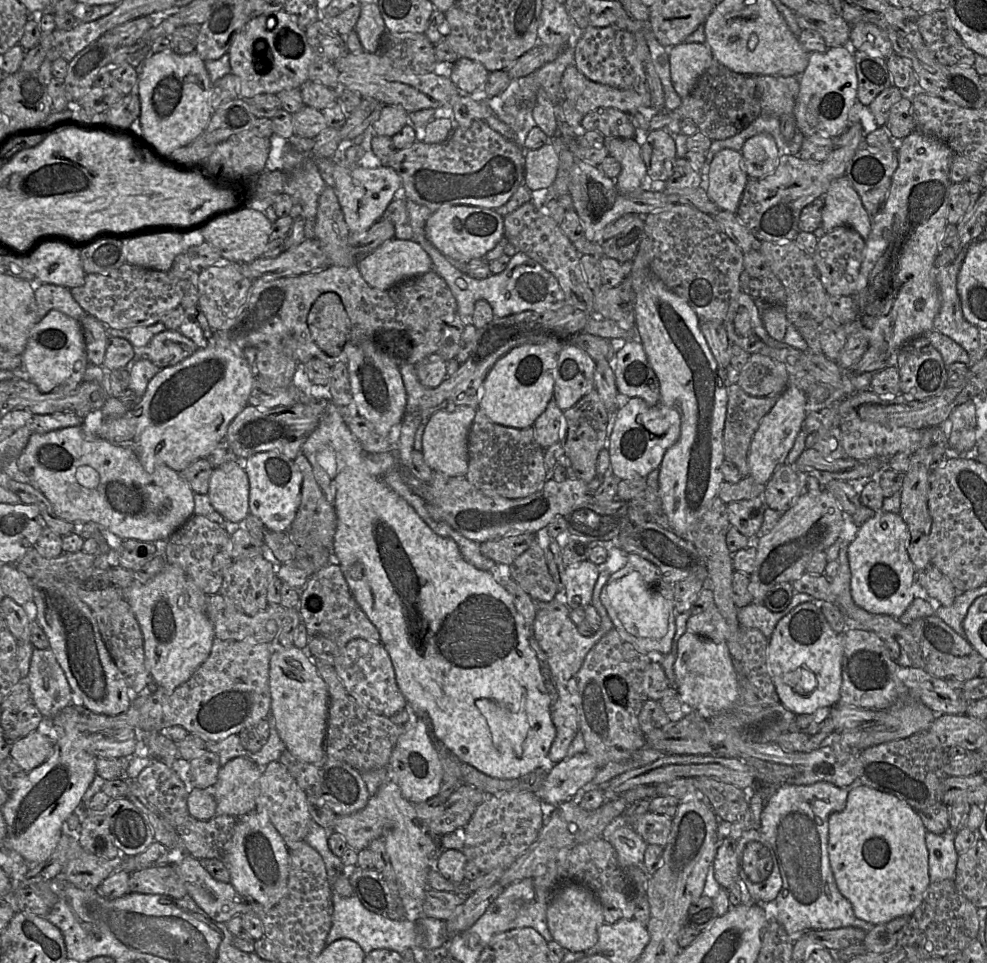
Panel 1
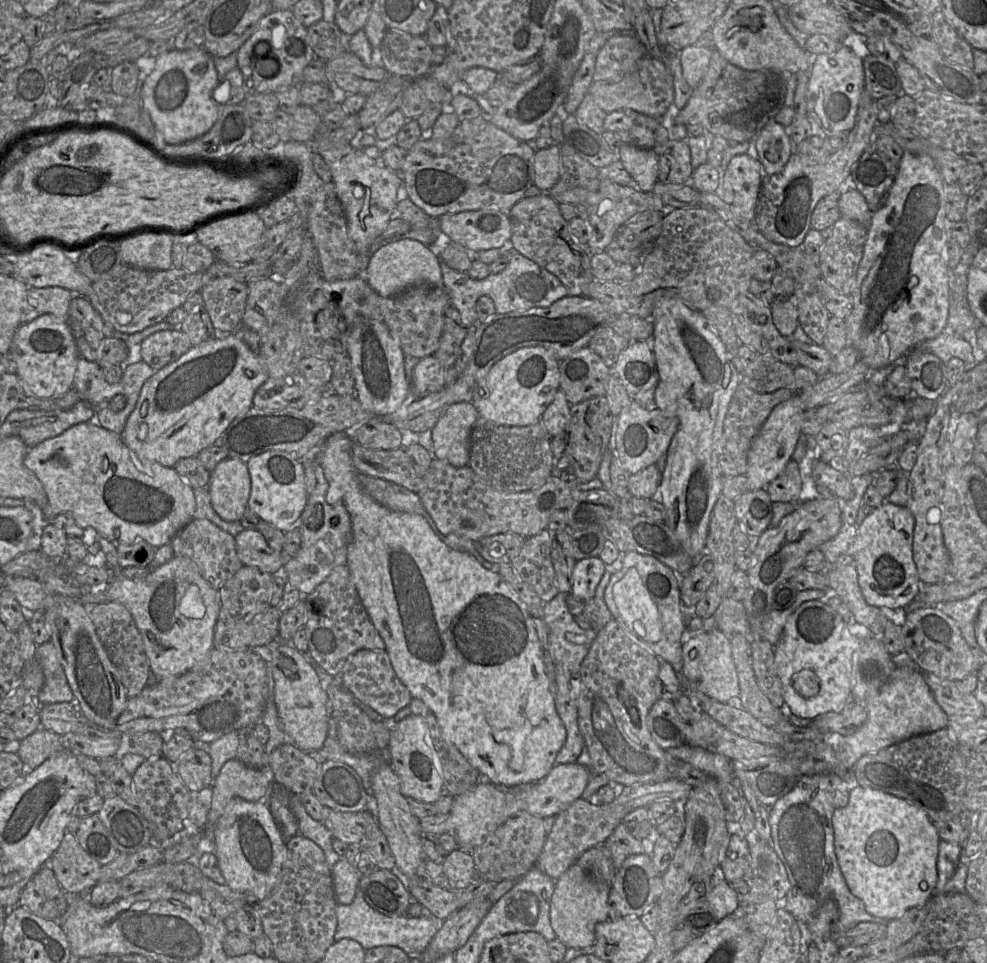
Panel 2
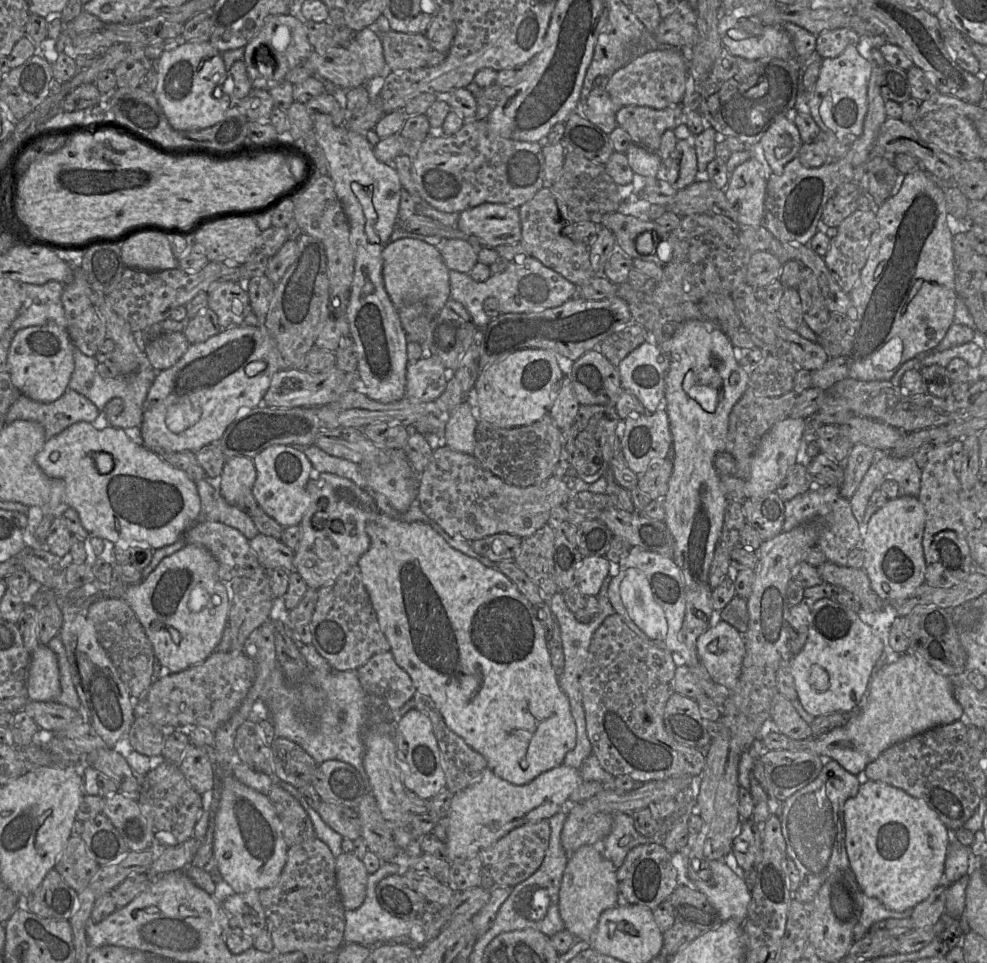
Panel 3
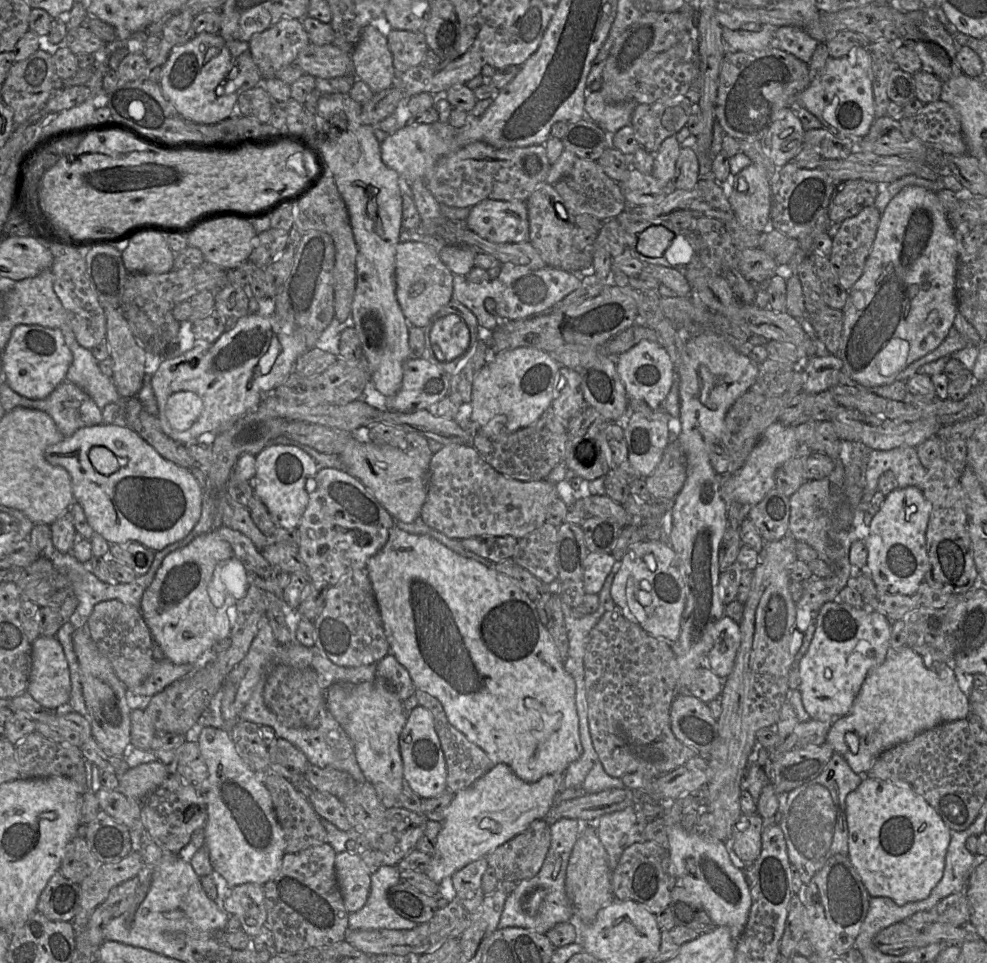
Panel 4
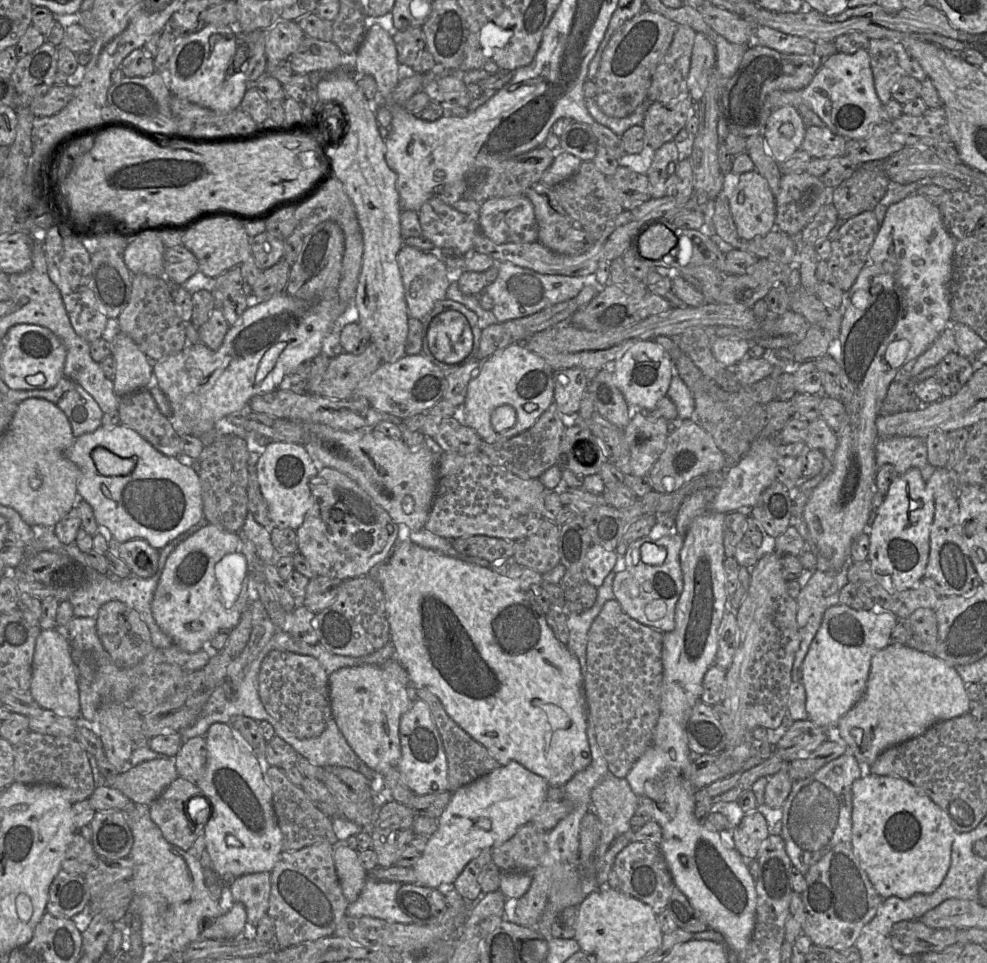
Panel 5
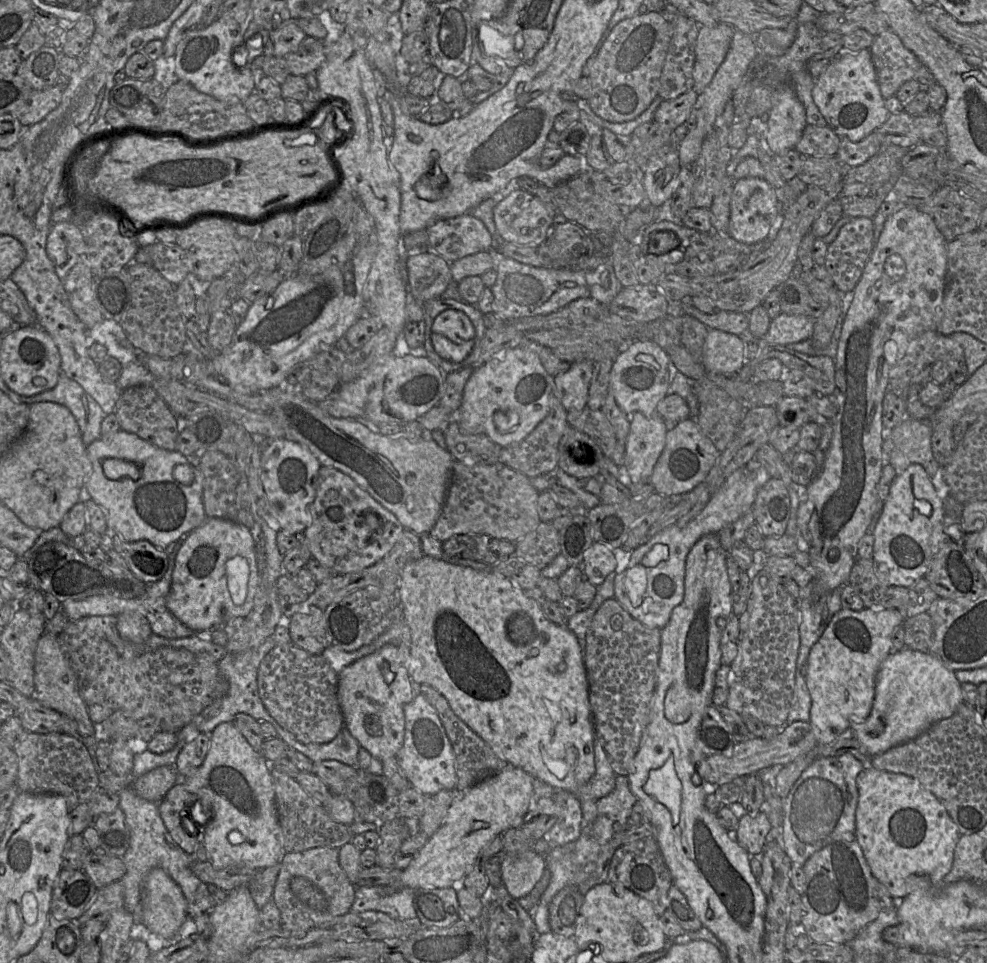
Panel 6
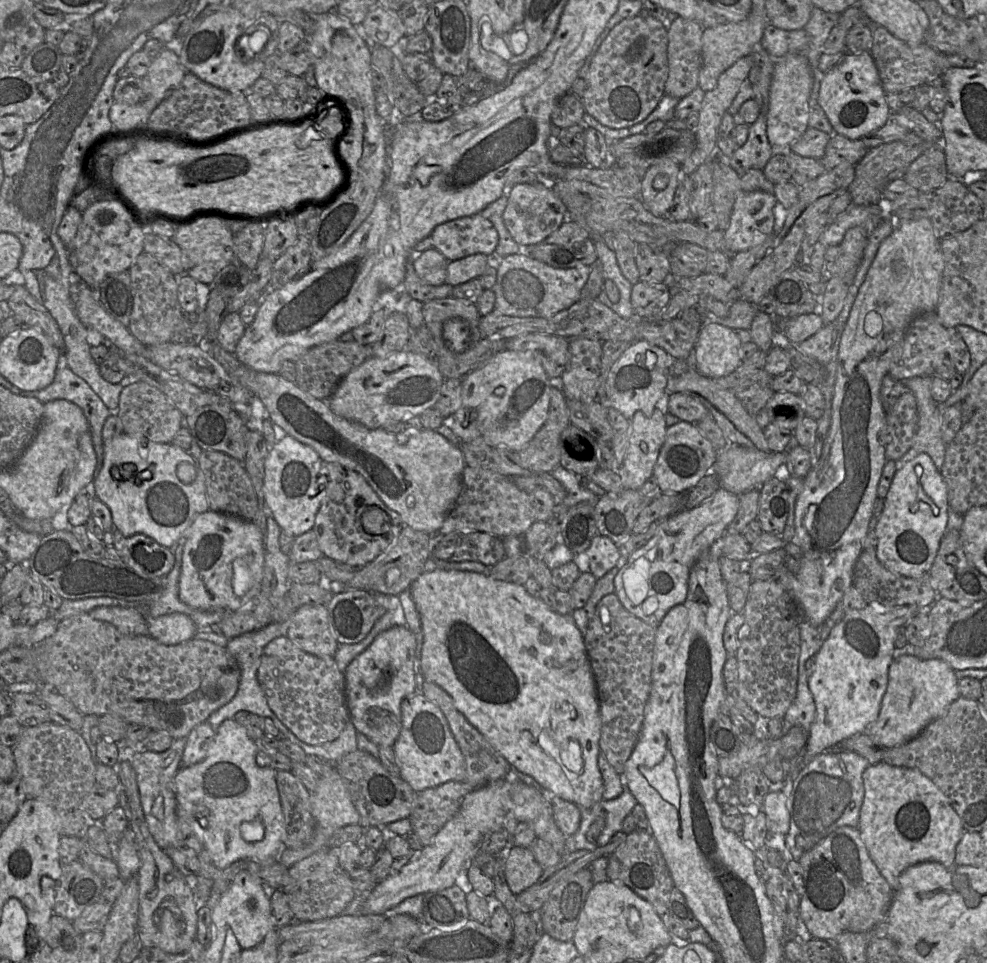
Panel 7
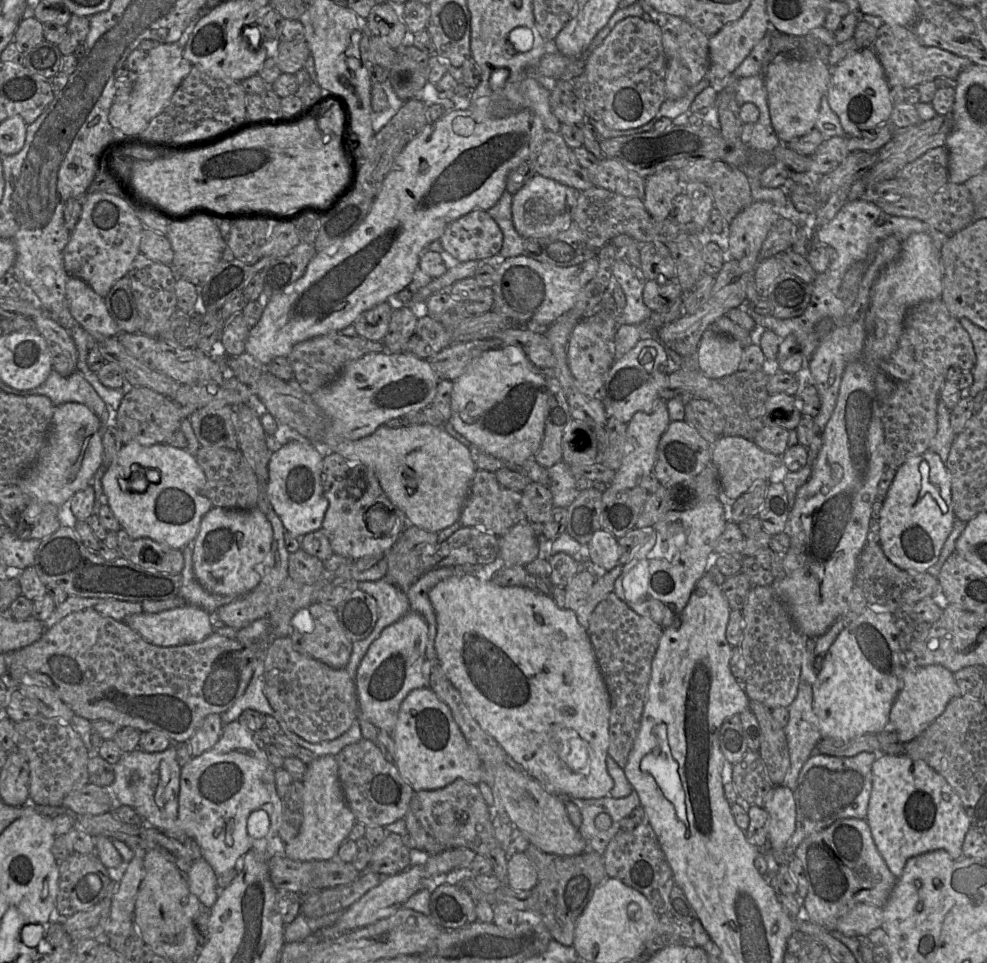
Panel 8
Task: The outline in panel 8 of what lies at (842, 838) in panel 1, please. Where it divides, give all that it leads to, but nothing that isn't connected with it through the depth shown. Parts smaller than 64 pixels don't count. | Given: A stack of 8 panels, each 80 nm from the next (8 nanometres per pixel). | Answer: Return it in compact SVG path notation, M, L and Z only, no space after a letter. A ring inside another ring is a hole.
M878 755L872 764L872 789L866 821L874 845L890 872L898 879L907 860L911 857L943 849L953 860L964 858L962 845L971 828L962 802L946 779L922 760L900 755Z

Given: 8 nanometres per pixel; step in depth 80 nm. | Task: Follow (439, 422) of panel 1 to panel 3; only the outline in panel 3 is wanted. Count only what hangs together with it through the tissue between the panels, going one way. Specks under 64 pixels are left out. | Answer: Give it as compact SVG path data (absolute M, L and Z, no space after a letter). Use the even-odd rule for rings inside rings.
M467 398L446 416L443 444L465 454L473 454L477 426L476 411Z

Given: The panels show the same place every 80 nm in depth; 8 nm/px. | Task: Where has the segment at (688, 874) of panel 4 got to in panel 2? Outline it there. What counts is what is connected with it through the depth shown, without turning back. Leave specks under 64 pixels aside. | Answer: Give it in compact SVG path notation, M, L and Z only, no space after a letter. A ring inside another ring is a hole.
M718 866L711 885L711 891L705 892L705 897L712 906L718 921L733 914L739 907L740 901L737 892L726 881L723 871Z

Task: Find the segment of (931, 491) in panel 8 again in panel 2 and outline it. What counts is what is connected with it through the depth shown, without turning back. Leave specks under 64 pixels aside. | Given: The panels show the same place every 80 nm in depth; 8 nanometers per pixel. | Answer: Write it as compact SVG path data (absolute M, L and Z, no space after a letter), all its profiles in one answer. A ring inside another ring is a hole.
M884 502L859 525L847 553L854 558L861 592L869 605L891 609L908 606L917 596L920 580L913 560L915 518L906 506Z

